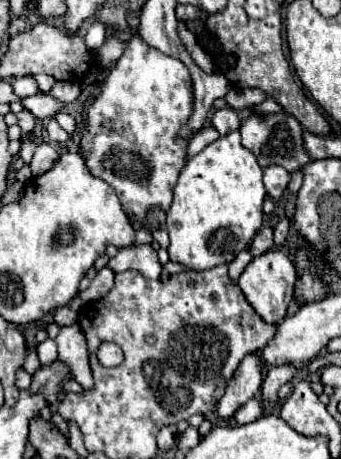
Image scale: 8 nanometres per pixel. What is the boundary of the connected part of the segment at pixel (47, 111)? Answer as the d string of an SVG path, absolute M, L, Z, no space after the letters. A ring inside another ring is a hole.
M39 94L37 96L31 96L31 98L23 98L21 100L21 104L35 116L35 118L39 118L39 120L43 120L43 118L47 118L47 116L55 116L57 112L59 112L59 108L53 108L53 106L43 106L41 102L37 102L37 98L39 98Z

